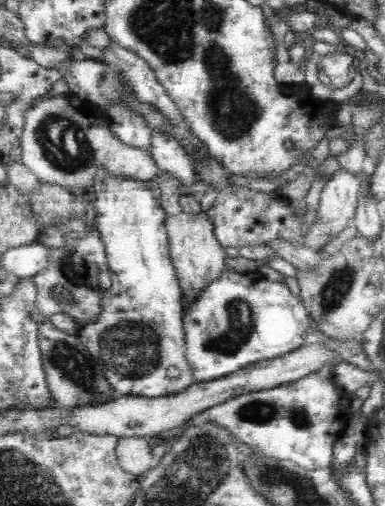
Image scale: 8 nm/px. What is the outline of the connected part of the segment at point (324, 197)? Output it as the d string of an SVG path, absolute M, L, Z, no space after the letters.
M339 167L333 179L322 189L318 209L319 219L314 221L303 237L304 246L320 252L321 248L328 243L328 239L353 223L360 187L362 187L360 175L352 174Z

